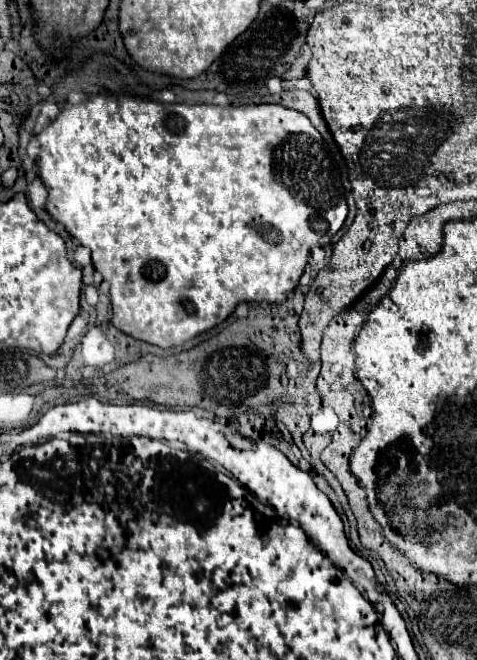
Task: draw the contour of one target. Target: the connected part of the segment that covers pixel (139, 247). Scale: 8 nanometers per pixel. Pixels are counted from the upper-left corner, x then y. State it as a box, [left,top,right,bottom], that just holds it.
[36,93,348,347]

